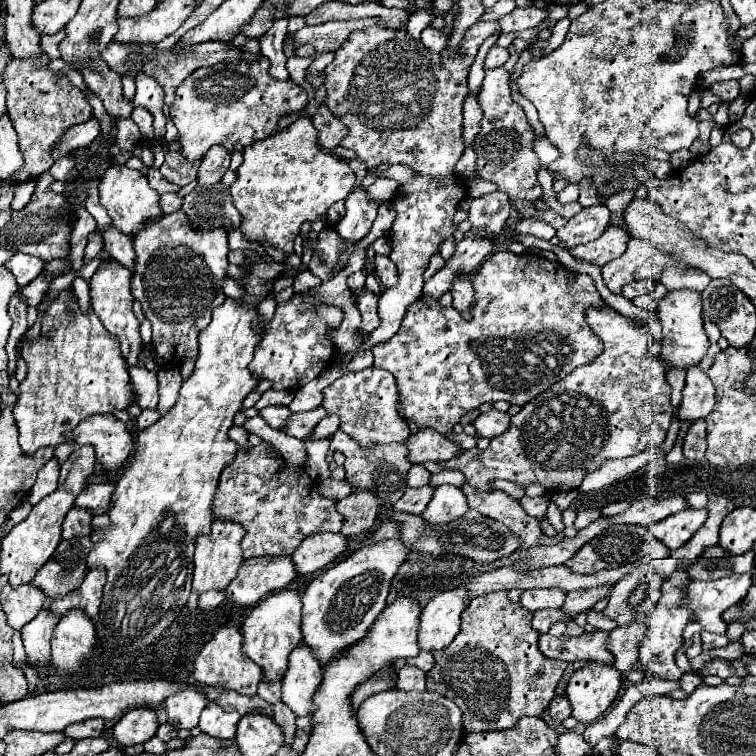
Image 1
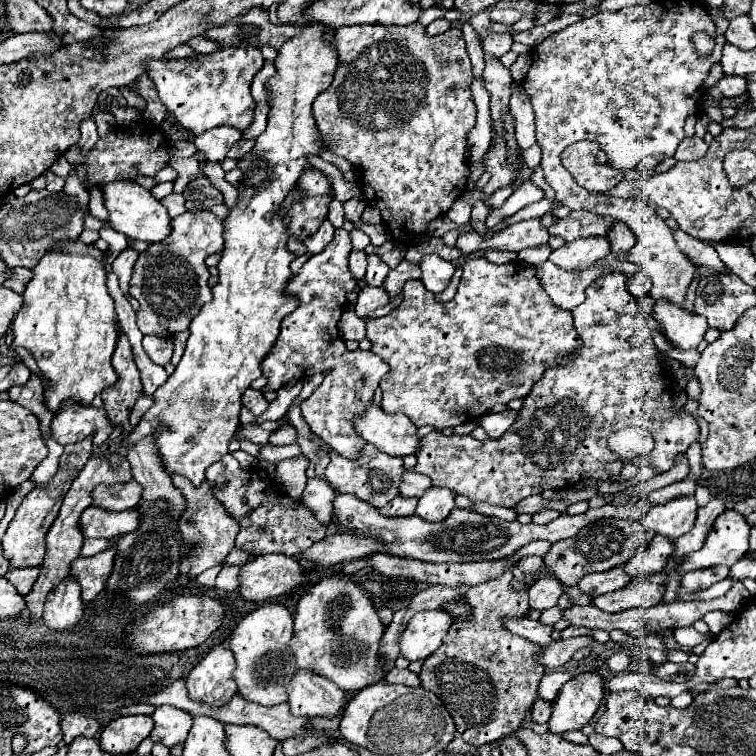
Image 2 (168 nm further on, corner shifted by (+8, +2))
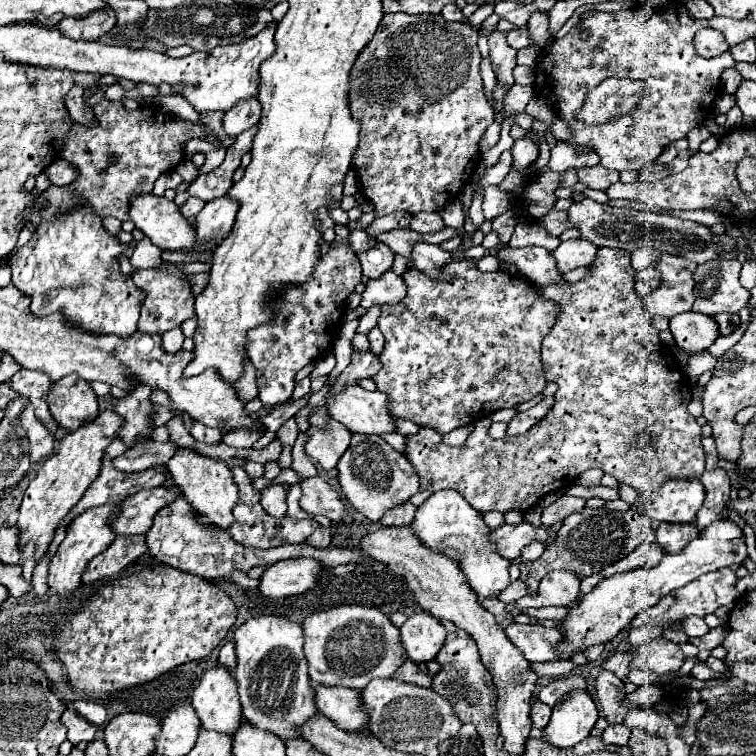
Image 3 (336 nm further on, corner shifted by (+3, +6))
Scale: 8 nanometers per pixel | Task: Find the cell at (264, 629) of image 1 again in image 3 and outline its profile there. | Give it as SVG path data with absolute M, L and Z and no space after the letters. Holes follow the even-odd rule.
M279 615L253 617L235 629L235 653L235 679L239 685L243 717L251 725L279 735L283 741L295 739L295 727L317 713L303 655L301 625Z

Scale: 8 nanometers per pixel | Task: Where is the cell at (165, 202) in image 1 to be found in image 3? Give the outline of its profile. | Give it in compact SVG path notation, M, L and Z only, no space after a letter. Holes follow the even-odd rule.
M189 197L185 203L183 203L183 207L181 207L181 213L189 219L189 217L195 217L201 209L203 209L203 201L201 199L195 199L195 197Z

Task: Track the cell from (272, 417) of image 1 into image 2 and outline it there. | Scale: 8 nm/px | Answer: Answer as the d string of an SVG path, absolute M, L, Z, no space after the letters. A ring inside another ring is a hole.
M246 389L246 391L244 391L244 395L242 395L242 405L248 407L248 409L252 411L252 415L256 415L256 417L268 409L268 401L266 401L264 395L262 395L260 391L256 391L256 389Z

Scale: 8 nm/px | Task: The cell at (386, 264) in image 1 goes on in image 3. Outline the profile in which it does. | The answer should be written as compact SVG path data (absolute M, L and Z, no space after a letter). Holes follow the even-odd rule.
M377 243L369 251L359 253L363 275L367 279L379 279L379 275L383 275L385 271L391 269L393 257L395 257L395 253L385 243Z

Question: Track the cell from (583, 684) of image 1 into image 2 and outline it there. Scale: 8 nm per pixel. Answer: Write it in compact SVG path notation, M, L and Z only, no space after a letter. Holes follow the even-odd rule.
M582 673L562 687L558 699L552 703L548 727L552 733L582 729L598 711L604 697L604 683L598 673Z

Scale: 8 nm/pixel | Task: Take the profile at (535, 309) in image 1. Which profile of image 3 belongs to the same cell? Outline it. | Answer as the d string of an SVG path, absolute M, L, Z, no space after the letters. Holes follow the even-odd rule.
M469 259L449 263L439 283L415 269L407 271L403 279L407 295L397 305L381 307L377 327L385 337L385 349L379 355L383 369L373 377L377 389L387 393L391 413L397 419L409 419L445 435L543 393L547 379L539 351L561 307L543 299L537 285L523 279L519 273L483 273L475 267L475 261Z

